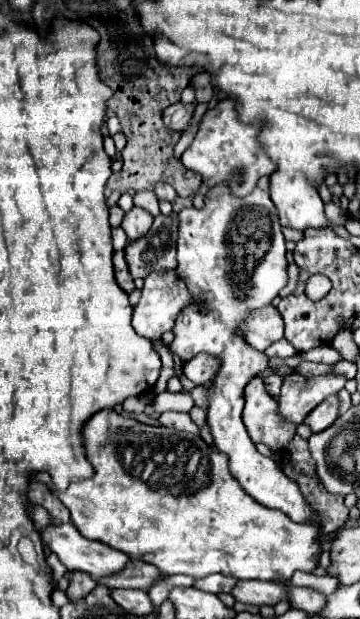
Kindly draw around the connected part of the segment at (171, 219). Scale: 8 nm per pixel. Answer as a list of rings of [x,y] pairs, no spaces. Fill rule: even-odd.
[[[158,214],[146,238],[128,242],[126,262],[134,278],[144,278],[152,270],[174,270],[176,260],[176,240],[178,240],[178,214],[170,216]]]

